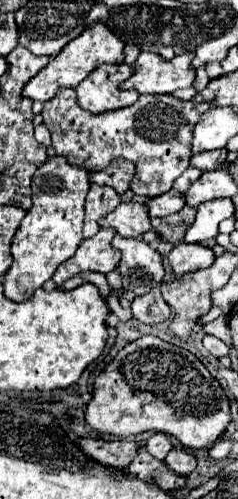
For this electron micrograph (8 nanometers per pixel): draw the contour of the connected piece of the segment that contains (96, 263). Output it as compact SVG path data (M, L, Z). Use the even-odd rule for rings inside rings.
M101 229L95 237L85 239L81 247L75 251L73 259L67 259L57 269L57 275L53 275L55 285L61 285L69 277L81 273L81 271L99 271L109 273L117 267L121 253L111 245L111 239L117 235L113 229Z

